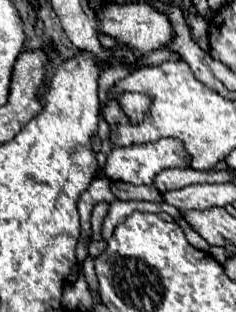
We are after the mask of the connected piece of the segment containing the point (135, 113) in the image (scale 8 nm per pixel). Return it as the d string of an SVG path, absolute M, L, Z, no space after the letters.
M122 94L120 96L120 104L124 108L124 112L132 118L132 122L140 122L144 118L144 114L148 112L150 100L144 94Z

